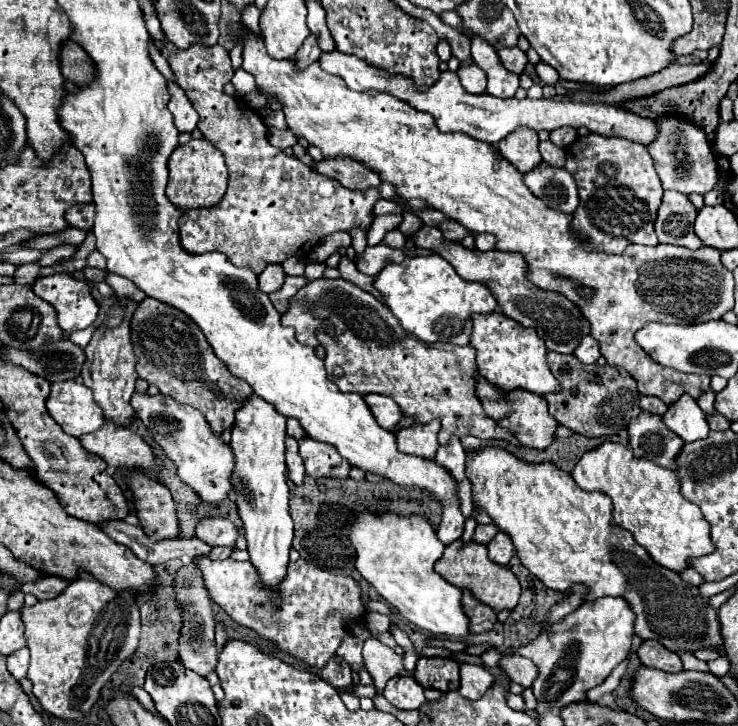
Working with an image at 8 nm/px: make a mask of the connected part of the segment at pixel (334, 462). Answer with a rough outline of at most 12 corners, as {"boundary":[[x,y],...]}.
{"boundary":[[305,435],[299,455],[305,473],[347,479],[351,465],[329,443]]}

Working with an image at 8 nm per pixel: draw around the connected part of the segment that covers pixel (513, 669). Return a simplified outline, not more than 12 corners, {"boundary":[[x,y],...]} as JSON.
{"boundary":[[503,657],[499,667],[523,687],[531,687],[539,669],[531,659]]}

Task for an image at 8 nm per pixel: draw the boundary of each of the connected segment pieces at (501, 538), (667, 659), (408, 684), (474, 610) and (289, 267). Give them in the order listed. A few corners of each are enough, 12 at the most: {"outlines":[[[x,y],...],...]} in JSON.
{"outlines":[[[499,531],[487,547],[489,559],[507,565],[513,557],[509,535]],[[643,641],[641,663],[667,673],[683,671],[677,653],[659,641]],[[411,675],[389,679],[383,695],[399,709],[417,709],[423,687]],[[463,591],[463,607],[473,633],[487,633],[497,621],[497,611]],[[289,257],[282,267],[289,276],[304,274],[305,263]]]}

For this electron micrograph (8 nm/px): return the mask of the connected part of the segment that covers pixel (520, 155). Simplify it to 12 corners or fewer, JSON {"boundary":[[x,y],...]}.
{"boundary":[[515,129],[497,147],[519,171],[541,163],[537,131]]}

